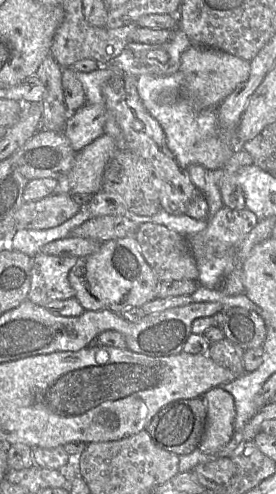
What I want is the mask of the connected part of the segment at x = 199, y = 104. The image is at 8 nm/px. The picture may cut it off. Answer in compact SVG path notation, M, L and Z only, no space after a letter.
M191 46L180 56L180 68L185 78L185 91L194 109L217 108L250 74L250 62L219 49Z

